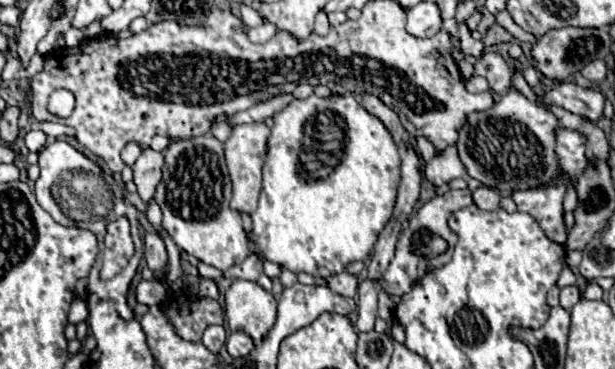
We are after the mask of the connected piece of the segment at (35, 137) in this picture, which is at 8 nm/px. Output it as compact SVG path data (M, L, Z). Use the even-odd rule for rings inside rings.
M30 130L30 132L26 134L26 146L28 146L30 152L40 152L44 144L46 144L46 134L44 134L44 132L40 132L40 130L32 132L32 130Z

